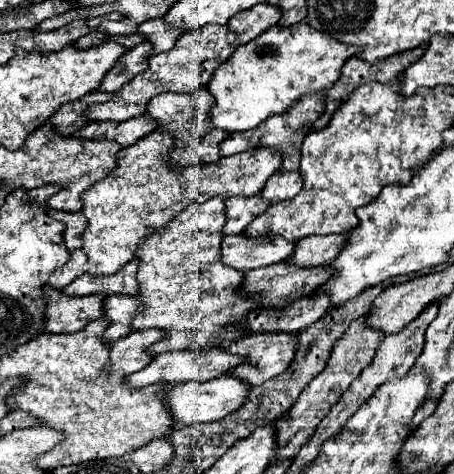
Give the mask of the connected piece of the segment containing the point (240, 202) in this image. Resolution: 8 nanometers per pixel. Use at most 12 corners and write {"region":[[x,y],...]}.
{"region":[[227,199],[225,235],[239,235],[271,203],[267,199]]}

